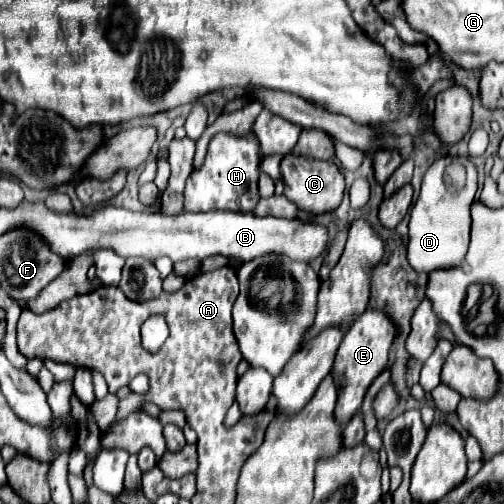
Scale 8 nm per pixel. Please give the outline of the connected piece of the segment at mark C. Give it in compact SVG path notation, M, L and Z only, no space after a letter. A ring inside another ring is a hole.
M289 154L281 162L281 174L283 174L283 182L285 182L285 198L295 202L295 206L303 212L327 214L327 212L333 212L343 200L345 178L331 160L327 160L327 162L303 160L303 158L295 158L293 154ZM291 162L295 162L295 164L291 164Z

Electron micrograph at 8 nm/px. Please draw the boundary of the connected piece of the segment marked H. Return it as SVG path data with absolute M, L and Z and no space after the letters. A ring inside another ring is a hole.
M217 132L209 140L207 156L199 168L191 172L183 192L183 208L187 212L207 212L211 208L227 208L235 212L251 212L259 202L259 142L253 134L235 136Z

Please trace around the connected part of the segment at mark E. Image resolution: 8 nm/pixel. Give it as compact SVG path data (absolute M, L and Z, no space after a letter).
M367 308L363 312L363 316L359 316L353 322L353 326L349 328L349 332L345 334L345 338L337 350L333 372L331 372L335 376L337 376L337 372L345 372L343 376L337 376L339 400L337 400L337 412L335 414L337 414L339 424L345 424L361 408L361 402L363 402L367 388L387 366L389 348L391 348L391 342L395 340L397 334L399 334L399 328L395 326L395 322L383 310L375 310L375 308Z

